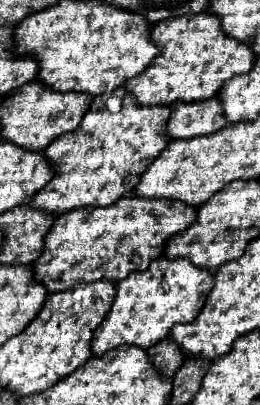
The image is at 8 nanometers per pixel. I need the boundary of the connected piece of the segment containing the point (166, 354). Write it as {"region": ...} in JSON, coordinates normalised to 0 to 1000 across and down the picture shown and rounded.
{"region":[[[638,835],[638,840],[623,840],[623,844],[592,849],[592,854],[577,854],[569,859],[569,879],[585,884],[592,904],[615,919],[631,919],[638,928],[669,928],[677,914],[700,904],[708,884],[715,884],[708,869],[685,859],[685,849],[662,844],[654,835]]]}

